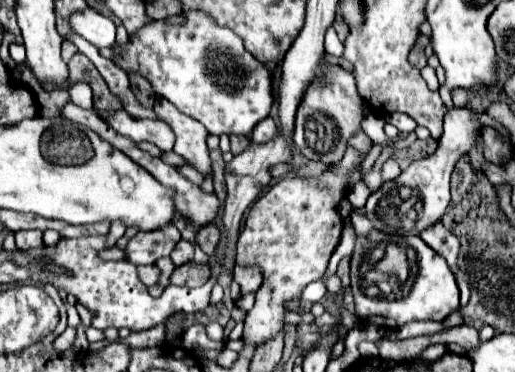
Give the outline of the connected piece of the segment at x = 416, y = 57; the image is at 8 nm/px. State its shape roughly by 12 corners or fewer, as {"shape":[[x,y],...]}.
{"shape":[[420,34],[408,60],[414,68],[426,66],[424,48],[430,42],[428,36]]}

